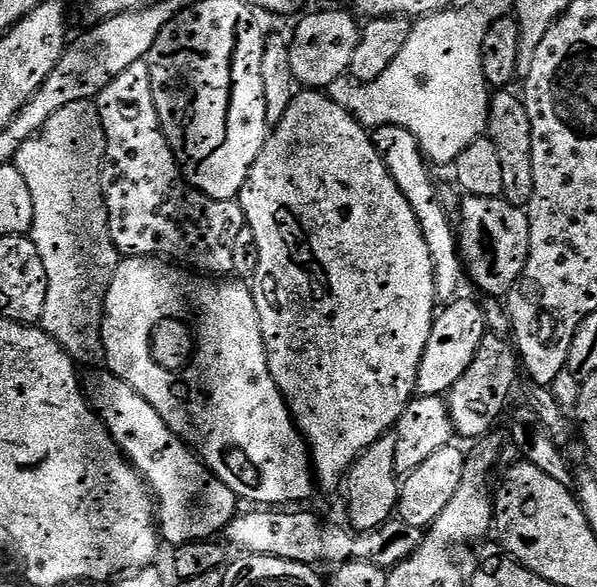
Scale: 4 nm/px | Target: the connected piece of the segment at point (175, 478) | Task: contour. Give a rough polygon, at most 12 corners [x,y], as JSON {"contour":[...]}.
{"contour":[[132,385],[86,393],[173,545],[225,532],[238,496]]}

